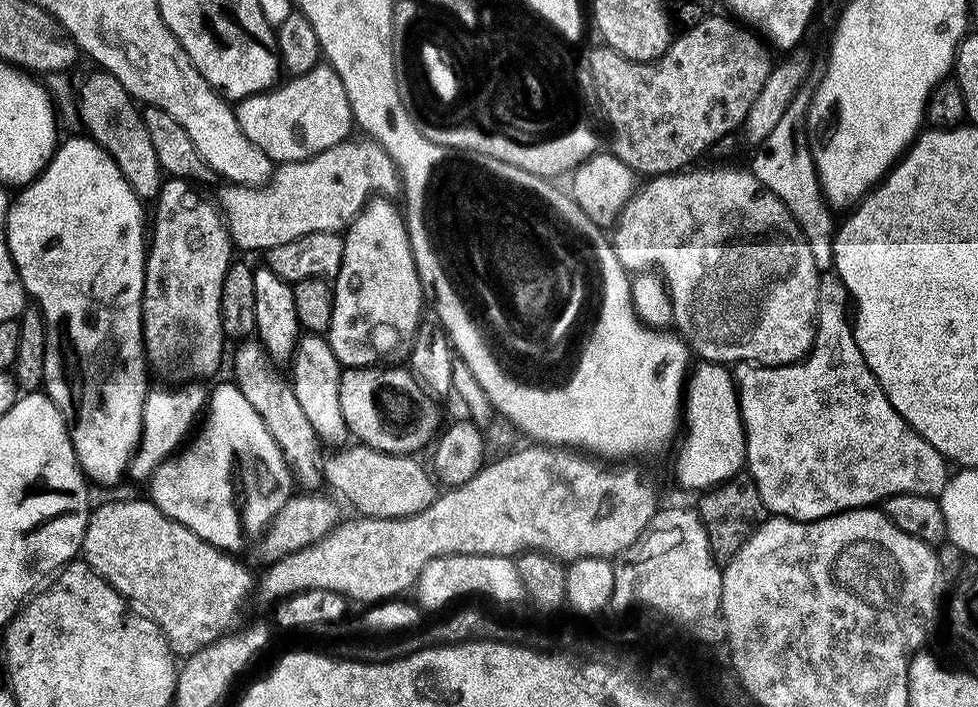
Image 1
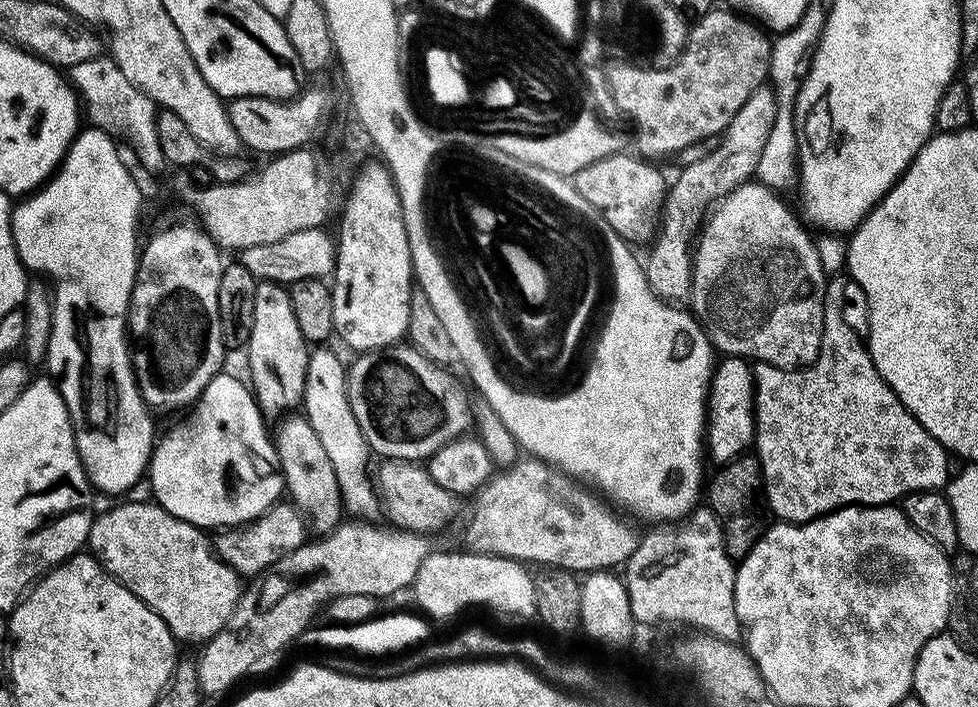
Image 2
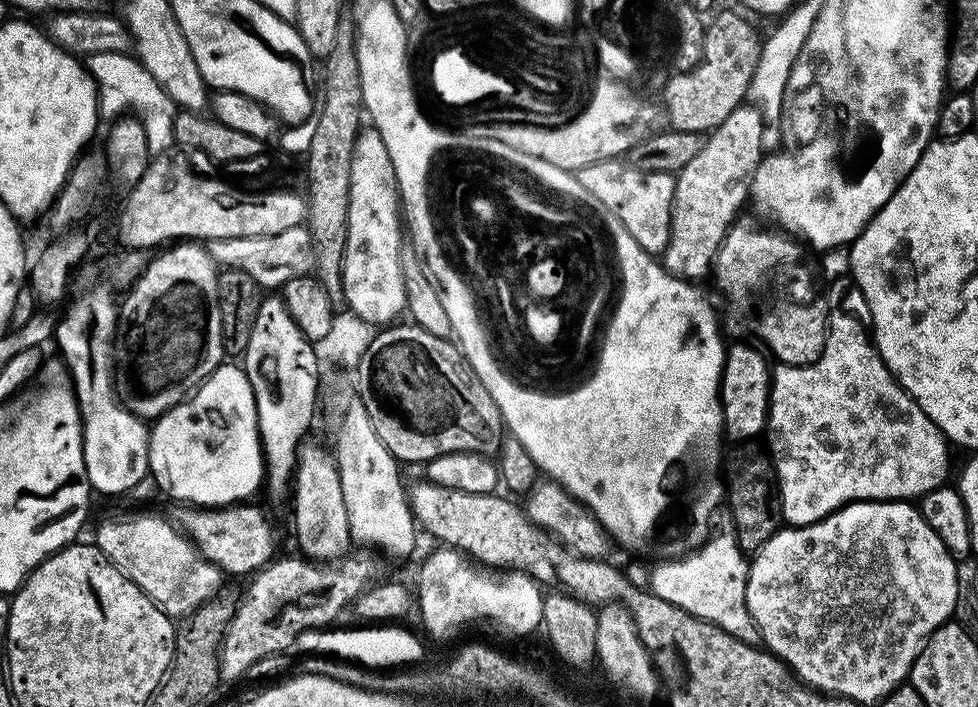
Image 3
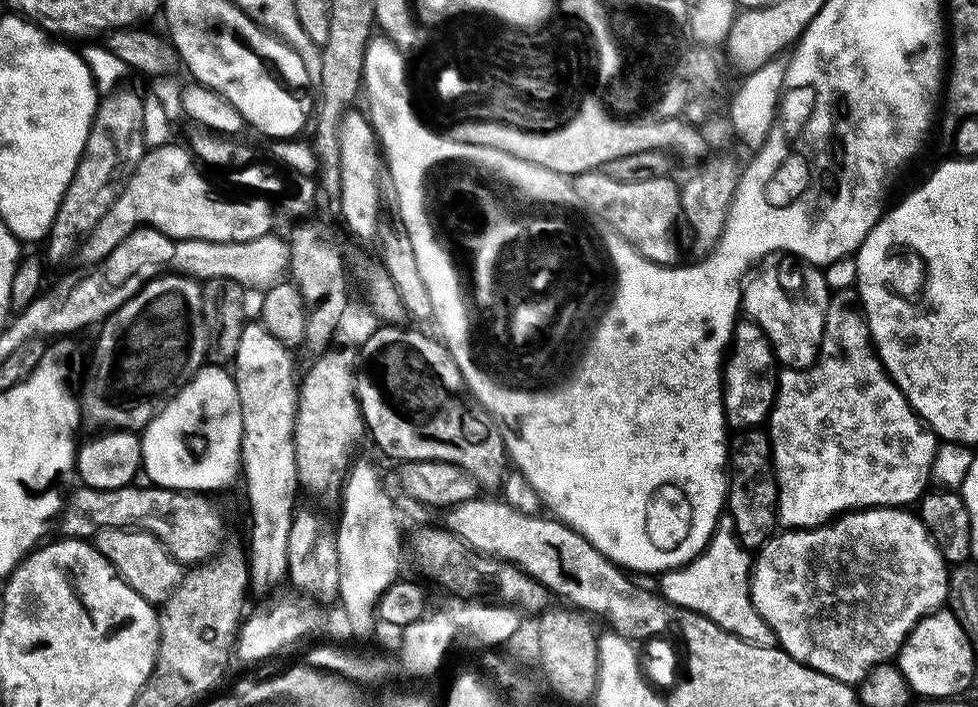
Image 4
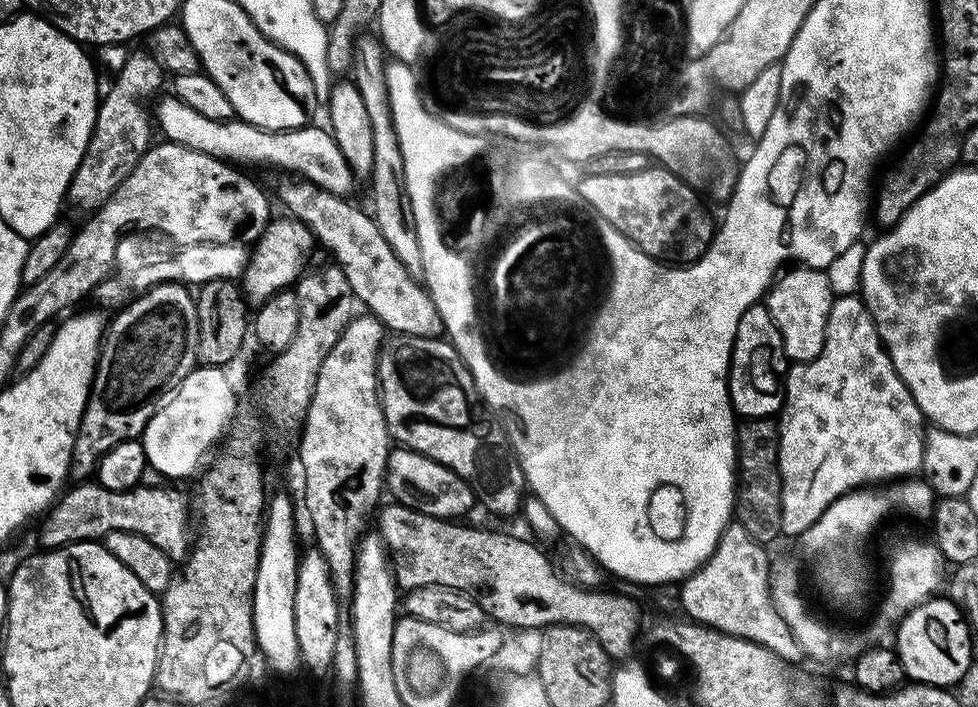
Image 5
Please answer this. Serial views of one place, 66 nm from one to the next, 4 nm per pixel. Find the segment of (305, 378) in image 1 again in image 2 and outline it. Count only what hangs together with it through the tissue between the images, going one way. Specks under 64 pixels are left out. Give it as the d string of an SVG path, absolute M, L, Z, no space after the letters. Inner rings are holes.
M320 346L309 353L302 410L332 463L345 511L356 515L353 517L360 520L374 520L381 513L382 505L370 468L368 472L368 460L372 458L372 451L350 409L345 363L327 348Z

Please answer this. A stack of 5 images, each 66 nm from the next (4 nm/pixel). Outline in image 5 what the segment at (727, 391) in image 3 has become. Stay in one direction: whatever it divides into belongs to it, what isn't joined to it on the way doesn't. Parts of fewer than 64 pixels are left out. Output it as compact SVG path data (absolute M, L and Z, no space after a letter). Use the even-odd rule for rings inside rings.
M757 302L742 314L732 347L732 367L728 373L728 393L732 410L740 418L772 418L784 406L784 377L790 361L784 354L784 343L772 315Z

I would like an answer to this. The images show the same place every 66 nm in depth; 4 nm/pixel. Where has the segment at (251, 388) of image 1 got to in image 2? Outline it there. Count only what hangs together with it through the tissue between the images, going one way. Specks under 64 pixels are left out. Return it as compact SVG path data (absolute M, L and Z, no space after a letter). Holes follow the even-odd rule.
M290 414L283 420L278 432L275 431L274 443L284 476L285 491L294 506L305 512L311 529L315 529L317 535L327 535L336 528L342 518L340 514L344 512L334 468L314 428L303 415Z

